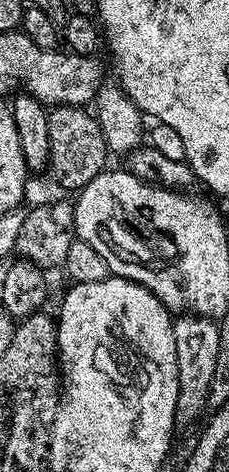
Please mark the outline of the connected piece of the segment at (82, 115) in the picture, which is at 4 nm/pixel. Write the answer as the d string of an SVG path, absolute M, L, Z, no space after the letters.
M55 106L48 113L48 174L58 186L77 192L107 169L108 151L97 117L81 106Z

